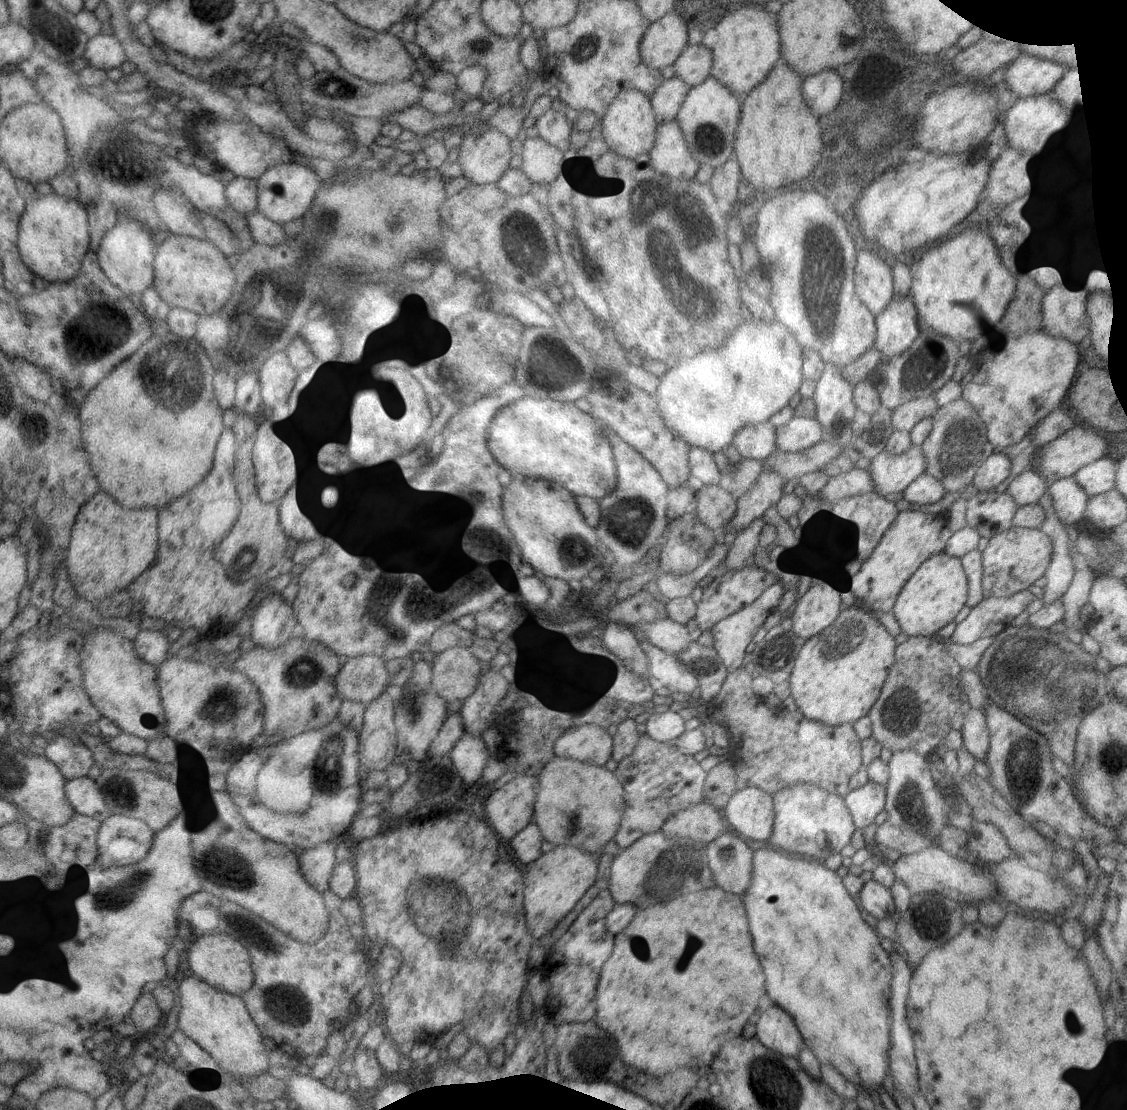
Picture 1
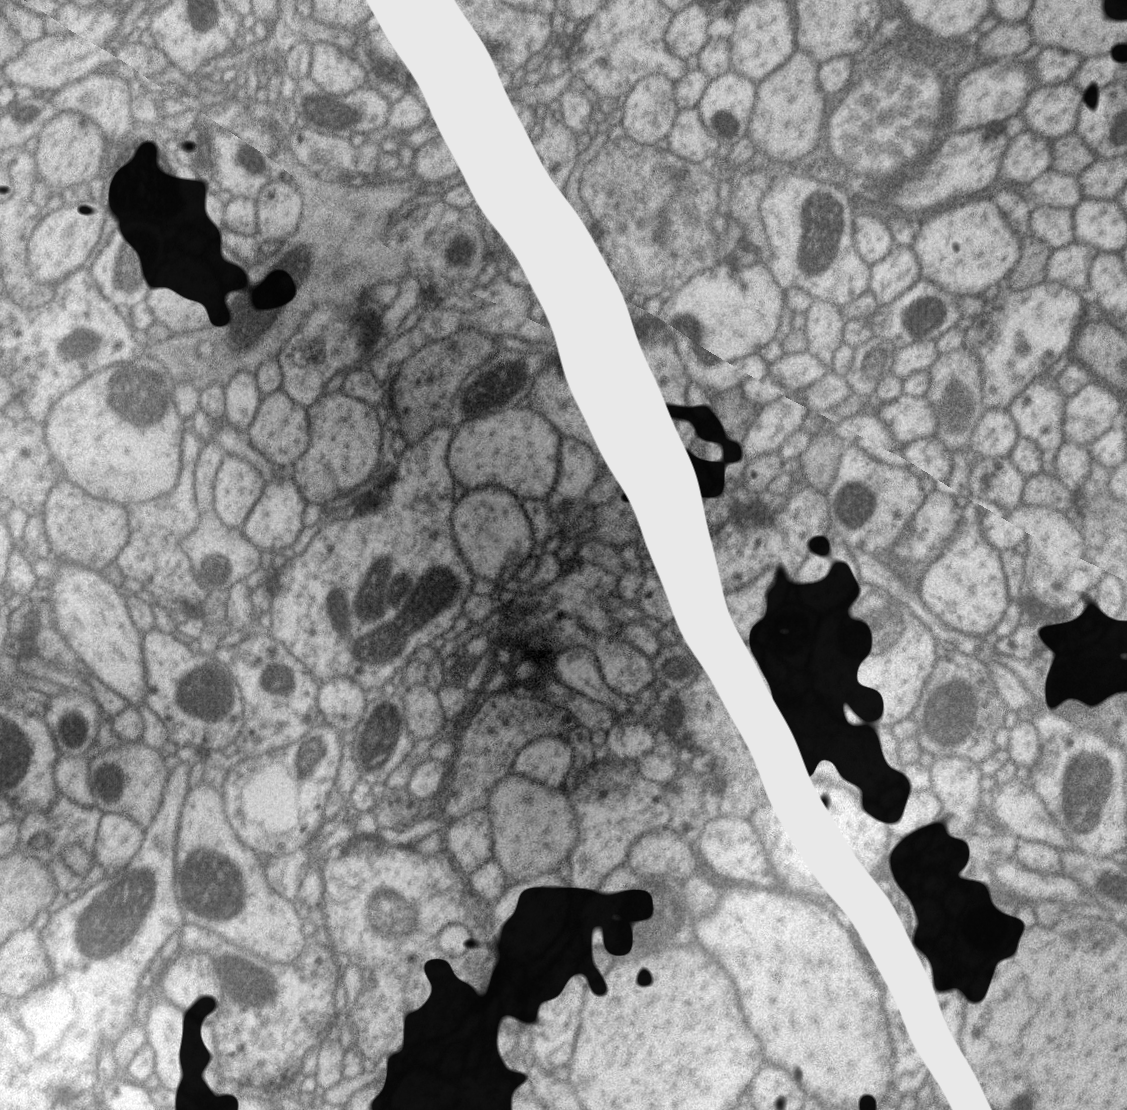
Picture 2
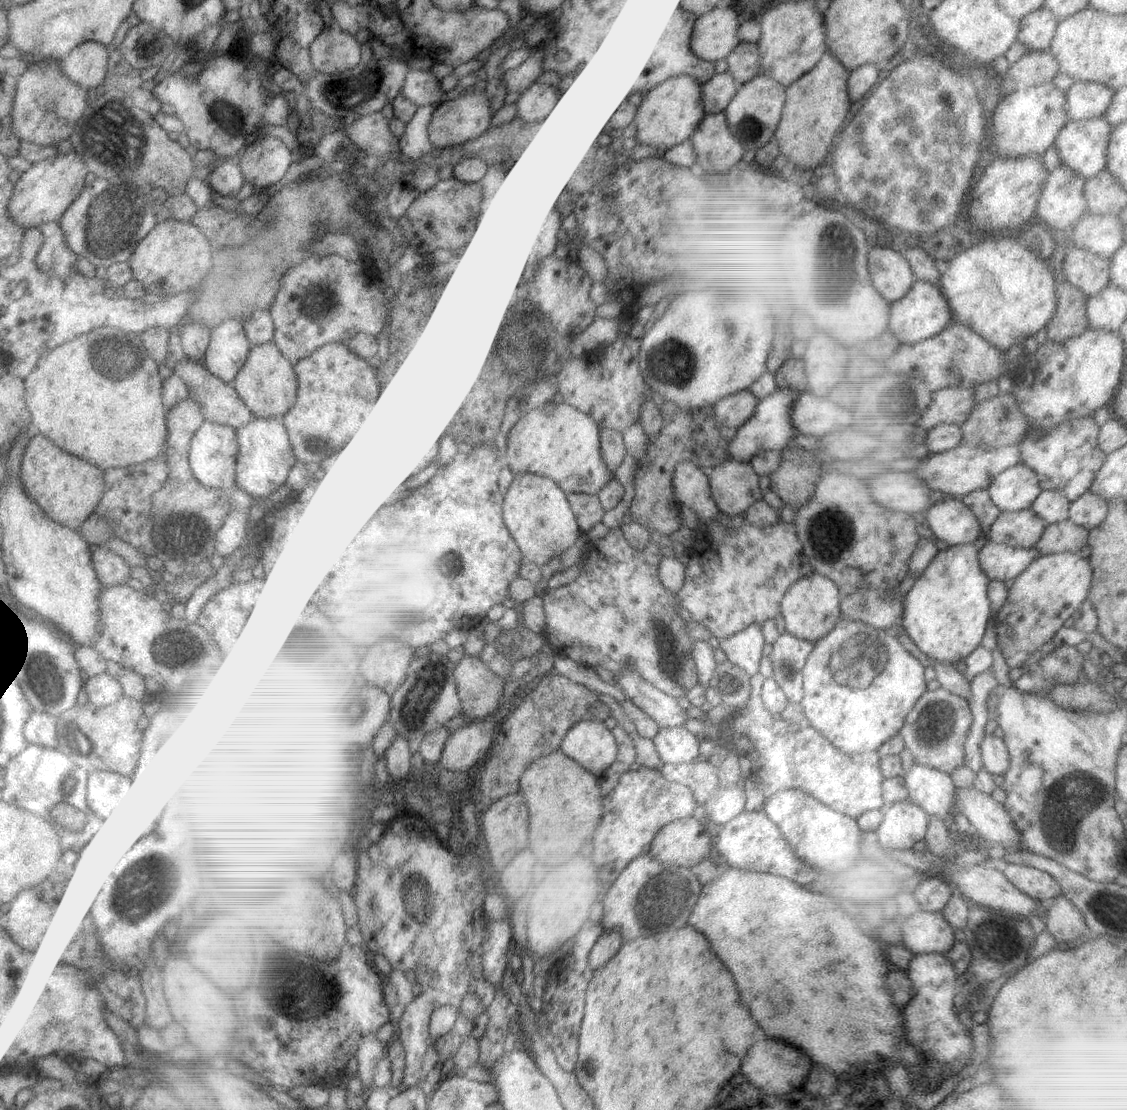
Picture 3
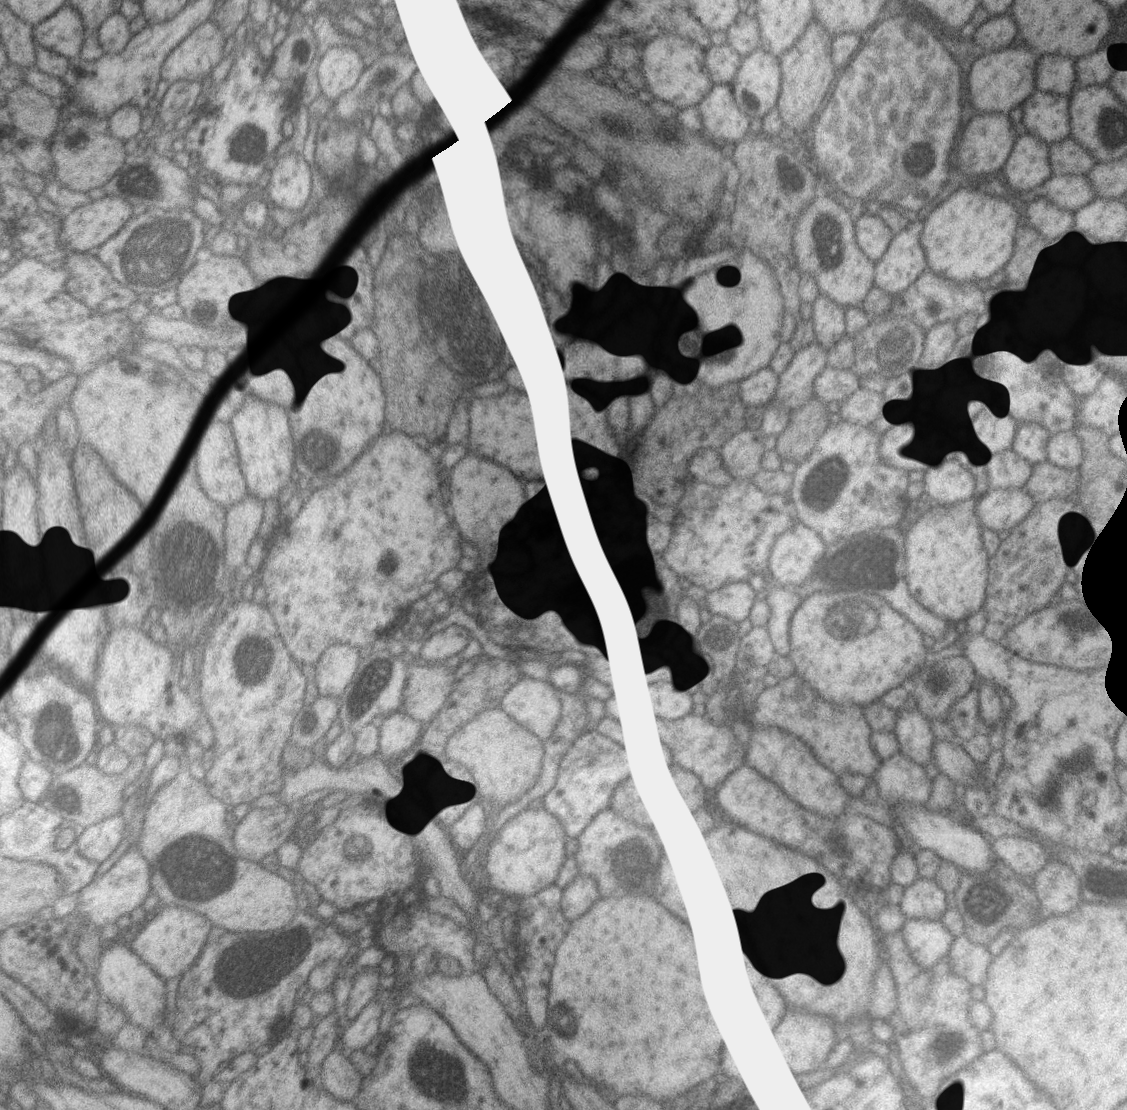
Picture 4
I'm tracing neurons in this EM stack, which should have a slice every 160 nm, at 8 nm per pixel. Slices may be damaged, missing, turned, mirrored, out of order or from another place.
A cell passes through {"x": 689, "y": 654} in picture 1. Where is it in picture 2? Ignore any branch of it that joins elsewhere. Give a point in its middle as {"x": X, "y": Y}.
{"x": 673, "y": 665}

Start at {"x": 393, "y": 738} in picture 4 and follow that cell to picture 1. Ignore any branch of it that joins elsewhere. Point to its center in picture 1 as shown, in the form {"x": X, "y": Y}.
{"x": 469, "y": 757}

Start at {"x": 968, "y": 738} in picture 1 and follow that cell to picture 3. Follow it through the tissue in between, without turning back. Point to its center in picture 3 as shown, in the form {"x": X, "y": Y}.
{"x": 994, "y": 754}

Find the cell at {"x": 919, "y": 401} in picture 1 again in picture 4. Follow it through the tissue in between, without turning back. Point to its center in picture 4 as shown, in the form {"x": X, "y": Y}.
{"x": 940, "y": 340}

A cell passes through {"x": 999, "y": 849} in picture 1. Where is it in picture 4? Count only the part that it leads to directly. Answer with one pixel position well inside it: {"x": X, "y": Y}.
{"x": 1025, "y": 856}

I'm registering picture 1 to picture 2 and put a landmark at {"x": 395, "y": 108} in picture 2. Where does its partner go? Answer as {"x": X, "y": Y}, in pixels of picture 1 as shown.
{"x": 444, "y": 95}

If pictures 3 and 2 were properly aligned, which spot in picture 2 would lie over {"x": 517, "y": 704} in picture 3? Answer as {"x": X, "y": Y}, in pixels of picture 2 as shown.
{"x": 467, "y": 724}

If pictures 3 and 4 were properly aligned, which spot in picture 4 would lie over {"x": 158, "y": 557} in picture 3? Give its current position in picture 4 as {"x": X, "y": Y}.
{"x": 173, "y": 596}

